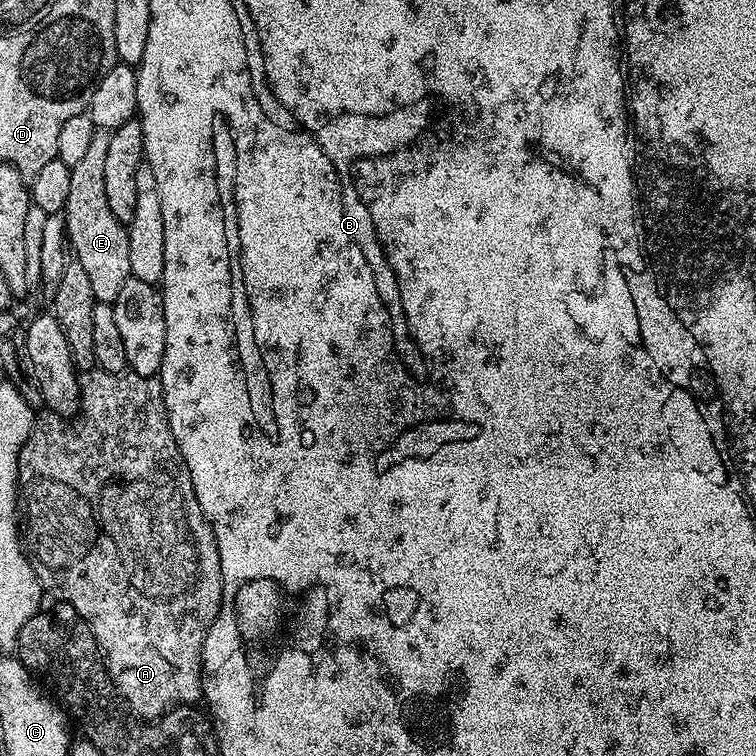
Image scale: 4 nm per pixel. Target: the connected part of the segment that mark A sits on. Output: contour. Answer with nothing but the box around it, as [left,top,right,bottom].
[16,367,224,722]

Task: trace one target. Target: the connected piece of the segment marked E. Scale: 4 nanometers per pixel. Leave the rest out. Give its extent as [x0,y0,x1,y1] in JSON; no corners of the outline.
[62,130,132,305]

